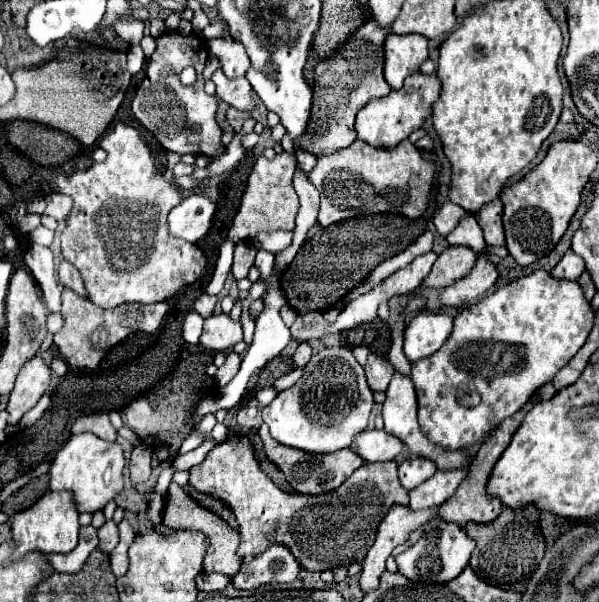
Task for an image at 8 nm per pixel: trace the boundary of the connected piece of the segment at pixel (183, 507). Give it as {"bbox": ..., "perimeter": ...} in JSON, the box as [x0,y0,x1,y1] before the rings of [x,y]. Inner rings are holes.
{"bbox":[163,483,243,579],"perimeter":[[[171,483],[171,487],[169,487],[167,505],[165,505],[165,511],[163,511],[163,525],[173,527],[173,529],[185,529],[185,531],[201,531],[209,539],[209,547],[207,547],[207,553],[205,553],[205,559],[203,559],[203,571],[221,573],[229,579],[233,579],[233,575],[237,575],[237,569],[243,563],[243,559],[237,555],[239,533],[235,529],[231,529],[215,513],[201,509],[189,495],[185,495],[185,491],[177,483]]]}

